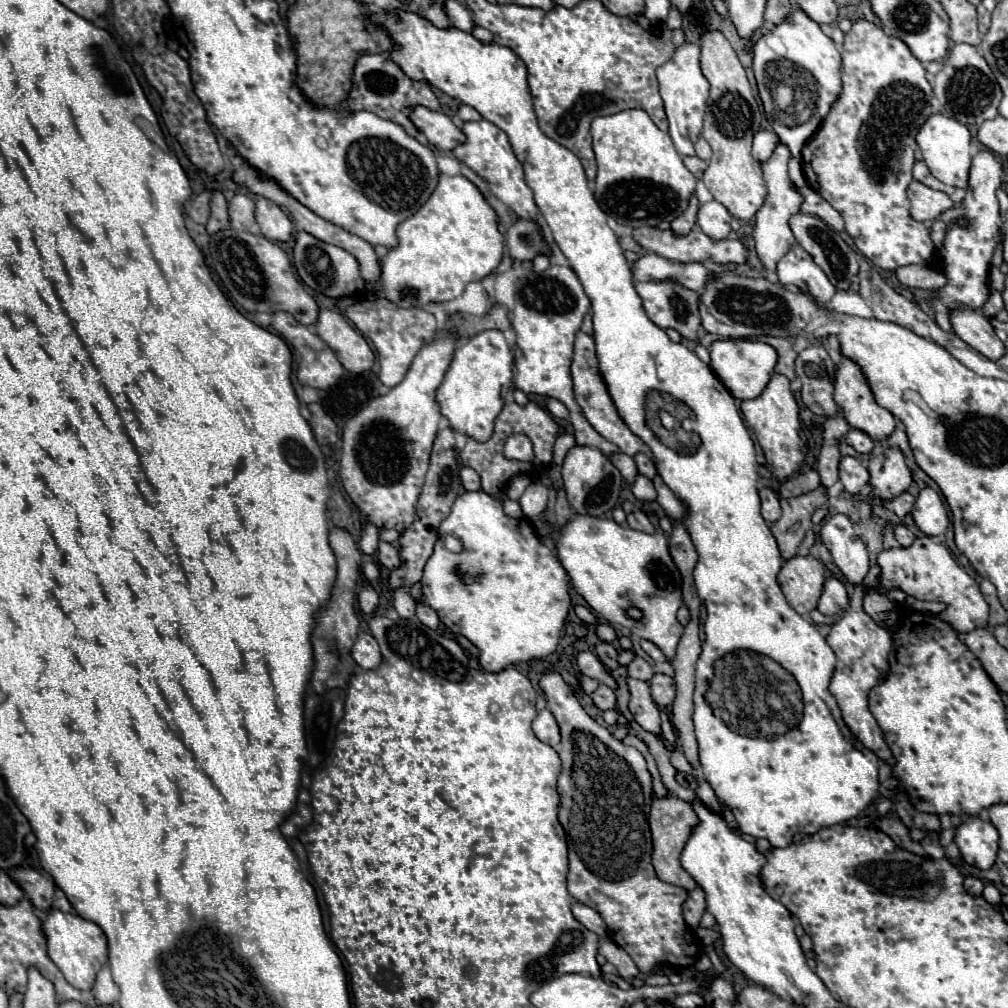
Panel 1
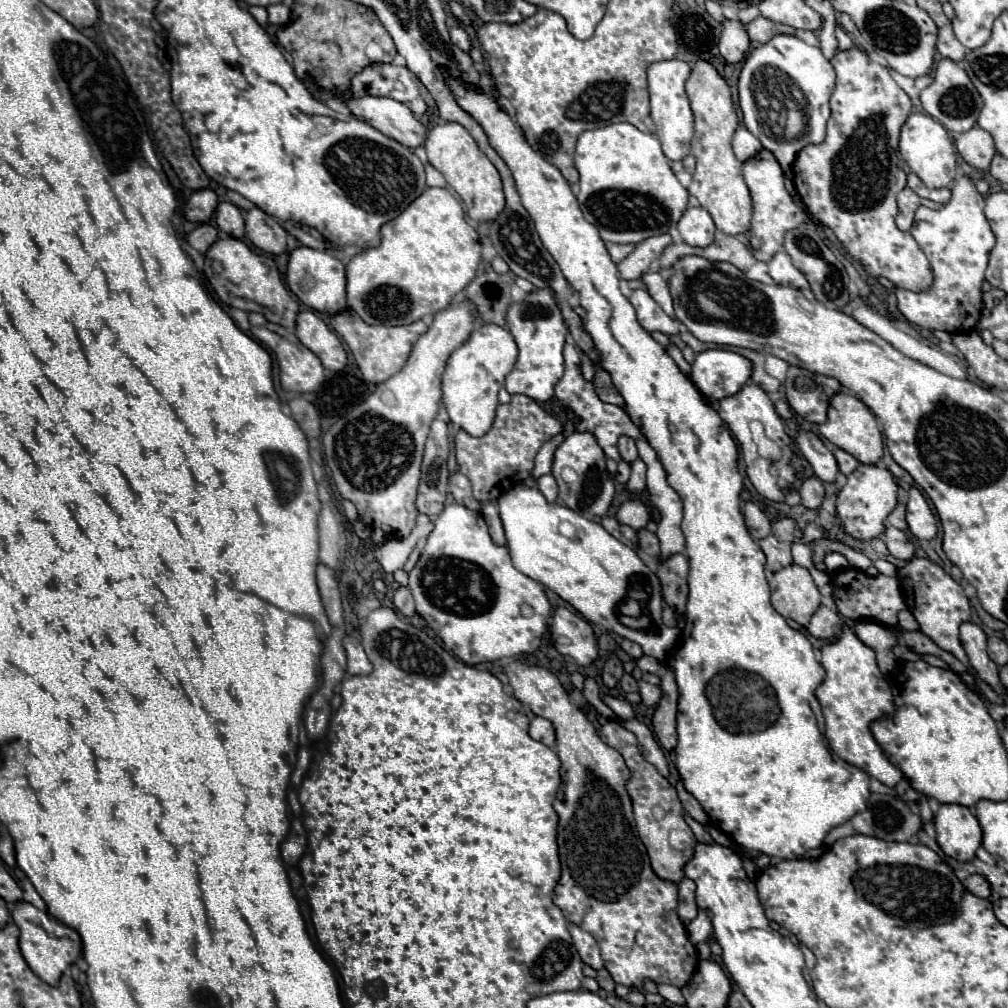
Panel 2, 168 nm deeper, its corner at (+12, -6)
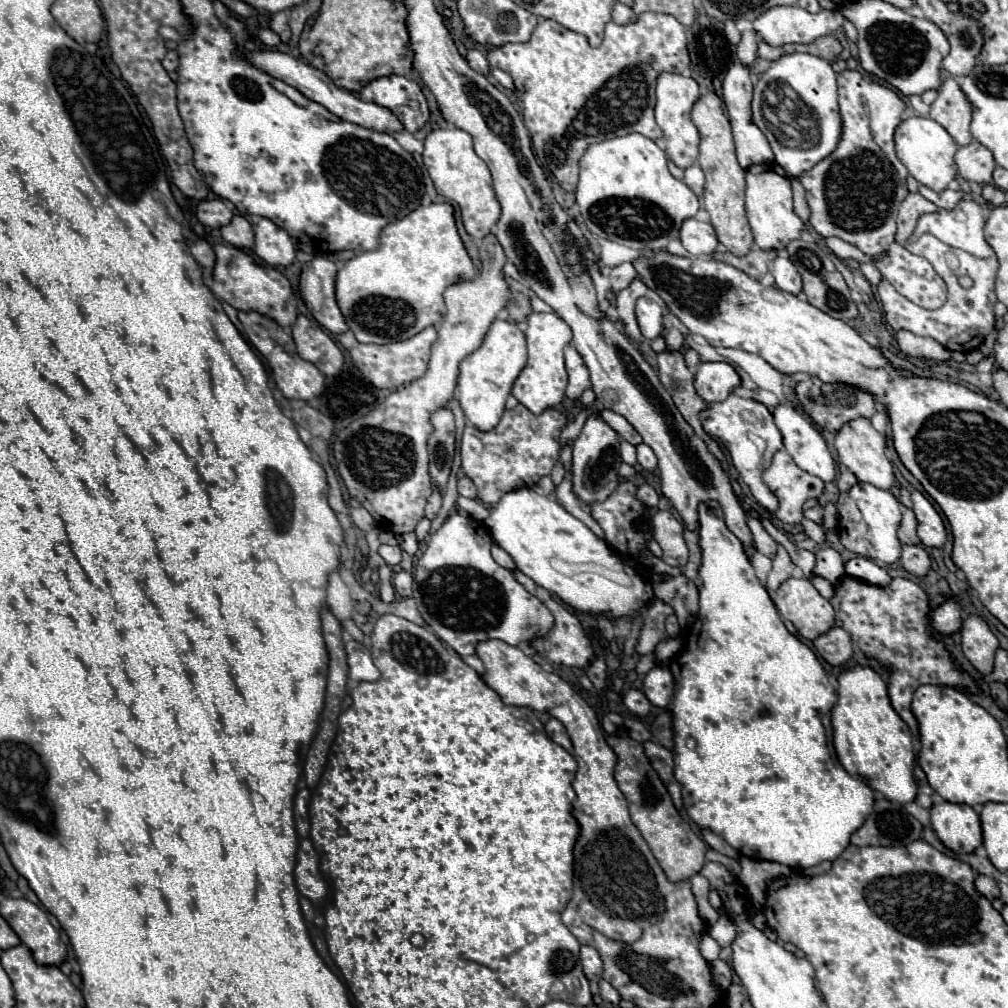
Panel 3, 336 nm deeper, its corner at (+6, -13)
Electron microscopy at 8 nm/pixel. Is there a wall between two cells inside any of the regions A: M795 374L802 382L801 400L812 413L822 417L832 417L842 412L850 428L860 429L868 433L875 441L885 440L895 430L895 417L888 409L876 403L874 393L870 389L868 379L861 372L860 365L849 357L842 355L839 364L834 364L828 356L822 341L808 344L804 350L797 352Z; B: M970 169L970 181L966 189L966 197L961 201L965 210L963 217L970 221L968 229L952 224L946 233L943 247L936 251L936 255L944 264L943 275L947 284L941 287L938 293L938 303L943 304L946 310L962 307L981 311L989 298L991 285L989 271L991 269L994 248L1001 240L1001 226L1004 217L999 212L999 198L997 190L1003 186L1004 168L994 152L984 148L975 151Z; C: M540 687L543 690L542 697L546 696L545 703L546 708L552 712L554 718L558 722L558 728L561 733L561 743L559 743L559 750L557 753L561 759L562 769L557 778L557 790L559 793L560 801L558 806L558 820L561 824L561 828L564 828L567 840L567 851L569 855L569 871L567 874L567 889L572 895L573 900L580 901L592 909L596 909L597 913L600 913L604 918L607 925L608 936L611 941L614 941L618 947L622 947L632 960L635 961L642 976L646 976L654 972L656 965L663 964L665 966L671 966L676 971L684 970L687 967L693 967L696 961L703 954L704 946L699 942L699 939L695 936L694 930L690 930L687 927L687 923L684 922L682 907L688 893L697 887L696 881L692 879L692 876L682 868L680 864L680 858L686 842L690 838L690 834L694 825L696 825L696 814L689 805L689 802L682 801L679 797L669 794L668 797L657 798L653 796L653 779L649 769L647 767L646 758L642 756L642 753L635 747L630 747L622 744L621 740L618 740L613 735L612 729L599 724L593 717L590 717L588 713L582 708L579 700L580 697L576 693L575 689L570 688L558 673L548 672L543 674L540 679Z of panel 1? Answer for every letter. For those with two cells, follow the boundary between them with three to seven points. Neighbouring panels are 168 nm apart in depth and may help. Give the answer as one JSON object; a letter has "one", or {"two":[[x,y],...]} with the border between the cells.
{"A":{"two":[[837,364],[833,378],[833,399],[840,410]]},"B":"one","C":{"two":[[653,796],[647,817],[651,839],[651,864],[662,880],[681,886],[688,892]]}}

